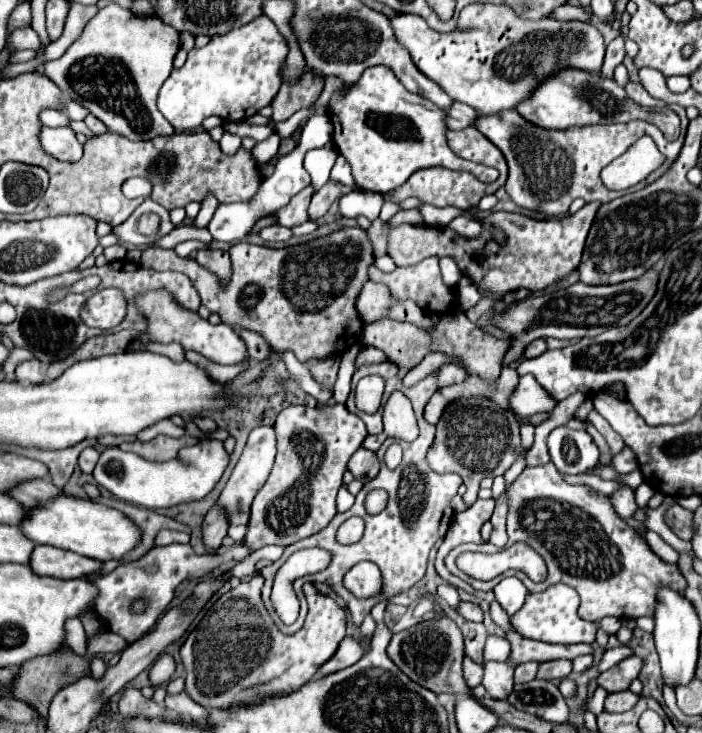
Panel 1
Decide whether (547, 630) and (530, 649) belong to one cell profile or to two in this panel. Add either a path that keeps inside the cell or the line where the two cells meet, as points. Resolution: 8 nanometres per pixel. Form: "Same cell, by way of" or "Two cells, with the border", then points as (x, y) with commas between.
Two cells, with the border (515, 630), (516, 632), (518, 632), (518, 634), (521, 634), (526, 638), (550, 644), (572, 645), (579, 643), (591, 643)

